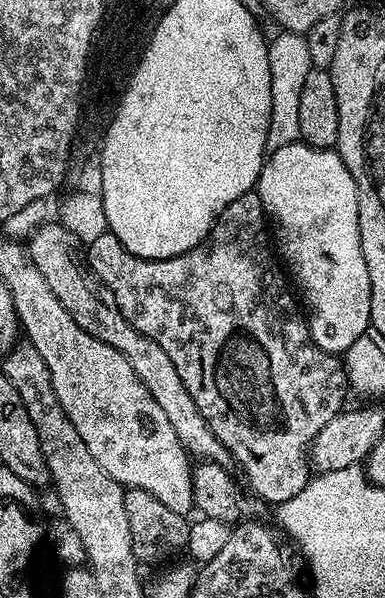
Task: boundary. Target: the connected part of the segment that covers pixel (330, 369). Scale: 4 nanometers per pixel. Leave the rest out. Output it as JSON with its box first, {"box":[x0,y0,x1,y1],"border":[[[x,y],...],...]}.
{"box":[86,191,350,506],"border":[[[253,191],[244,193],[238,199],[234,199],[234,203],[226,206],[217,215],[212,230],[206,234],[204,240],[182,255],[161,261],[142,259],[126,252],[119,239],[111,231],[107,231],[86,245],[86,264],[94,274],[95,280],[97,282],[100,280],[109,289],[107,292],[110,294],[110,300],[116,304],[122,316],[139,333],[154,339],[154,343],[158,343],[158,347],[162,347],[162,351],[166,351],[166,355],[170,355],[170,363],[174,363],[174,371],[178,371],[182,383],[186,383],[186,391],[190,391],[190,399],[194,399],[198,411],[202,411],[202,419],[206,419],[210,431],[214,431],[216,438],[227,447],[231,460],[233,462],[236,460],[244,468],[244,477],[248,480],[249,487],[262,500],[272,501],[273,506],[278,506],[286,499],[294,499],[294,495],[298,495],[298,491],[302,491],[302,487],[306,487],[306,483],[310,479],[312,440],[318,435],[318,431],[322,431],[322,427],[326,427],[326,423],[330,423],[330,419],[334,419],[334,415],[338,415],[345,408],[344,396],[350,393],[350,386],[343,360],[335,353],[322,351],[322,347],[318,347],[312,342],[312,332],[308,329],[305,314],[290,288],[289,278],[270,244],[270,233],[269,230],[268,233],[264,230],[264,225],[266,226],[266,214],[260,202],[260,195]]]}

